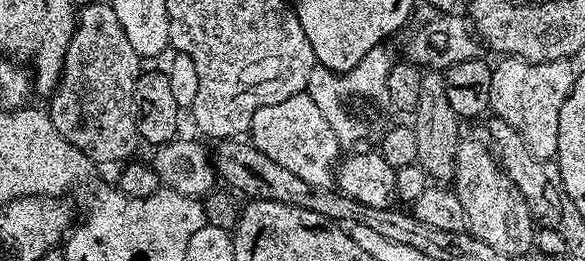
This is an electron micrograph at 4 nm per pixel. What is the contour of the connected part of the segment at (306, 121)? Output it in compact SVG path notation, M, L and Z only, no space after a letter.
M292 91L289 97L276 100L269 100L267 105L254 111L250 130L251 144L256 145L262 155L270 155L274 163L286 167L286 171L292 171L308 185L331 186L334 181L334 166L342 153L340 140L334 135L334 127L330 127L326 115L322 115L318 103L314 103L307 92Z

